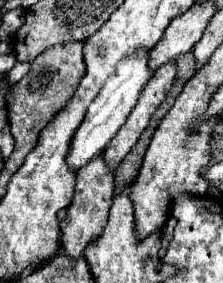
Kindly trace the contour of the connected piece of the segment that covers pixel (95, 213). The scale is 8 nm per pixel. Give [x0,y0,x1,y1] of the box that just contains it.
[61,153,115,259]

